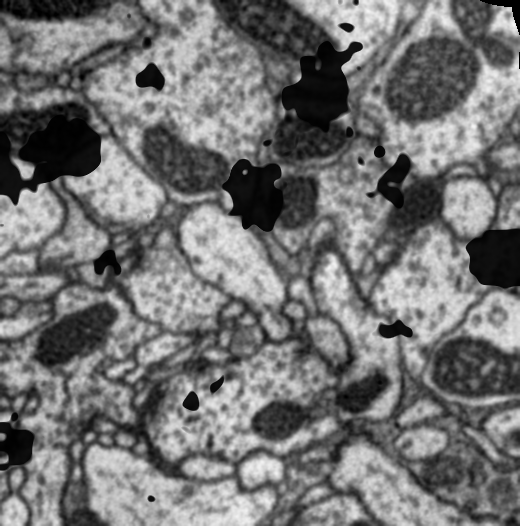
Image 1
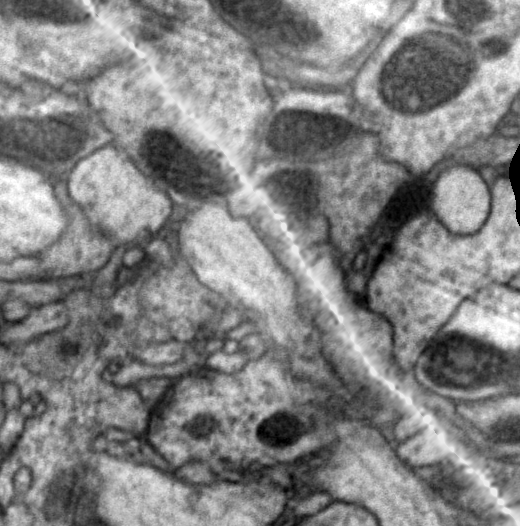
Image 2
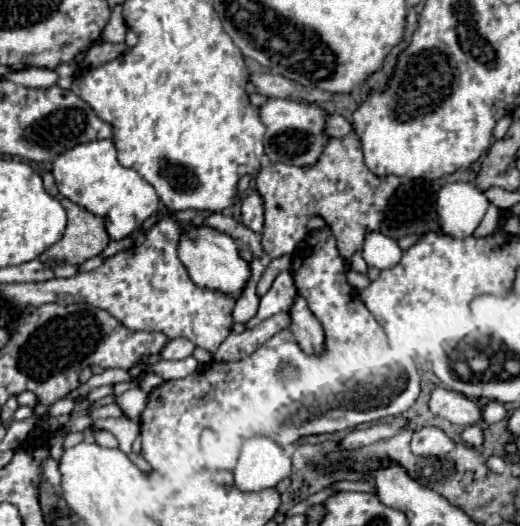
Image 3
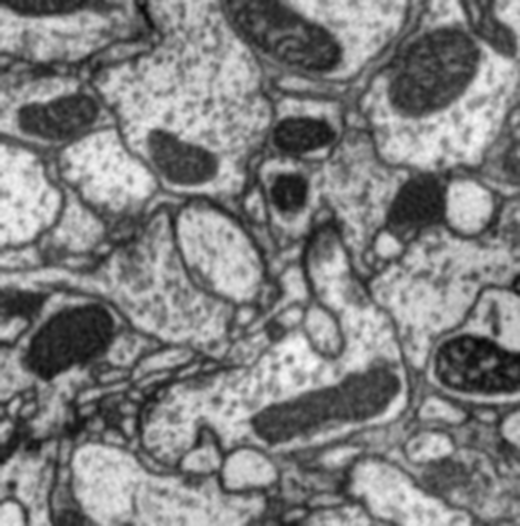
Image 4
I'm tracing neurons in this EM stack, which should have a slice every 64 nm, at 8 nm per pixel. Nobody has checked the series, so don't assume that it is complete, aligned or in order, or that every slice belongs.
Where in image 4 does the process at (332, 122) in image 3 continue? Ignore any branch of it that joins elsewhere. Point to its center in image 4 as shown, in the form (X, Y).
(356, 121)

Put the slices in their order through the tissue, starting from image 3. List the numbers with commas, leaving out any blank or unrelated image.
3, 4, 1, 2

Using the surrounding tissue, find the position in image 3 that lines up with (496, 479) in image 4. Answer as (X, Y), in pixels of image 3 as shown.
(493, 474)

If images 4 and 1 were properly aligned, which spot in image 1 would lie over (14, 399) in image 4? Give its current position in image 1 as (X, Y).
(17, 397)

